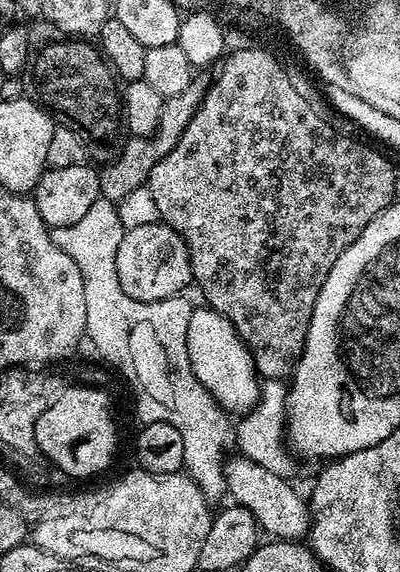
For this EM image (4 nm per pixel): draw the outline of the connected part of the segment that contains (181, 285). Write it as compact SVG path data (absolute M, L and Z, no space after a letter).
M164 223L126 229L115 255L115 271L125 292L136 301L165 301L184 294L193 281L185 240Z

